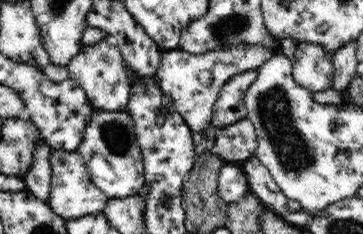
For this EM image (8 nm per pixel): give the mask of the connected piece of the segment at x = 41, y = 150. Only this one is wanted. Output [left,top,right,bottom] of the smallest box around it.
[24,139,54,202]

